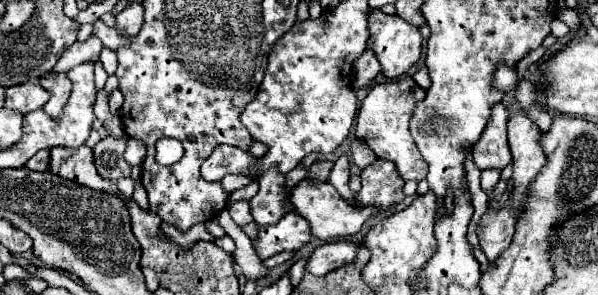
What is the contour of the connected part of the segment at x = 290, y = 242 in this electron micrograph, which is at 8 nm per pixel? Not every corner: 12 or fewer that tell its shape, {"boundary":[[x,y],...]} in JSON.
{"boundary":[[289,212],[259,228],[251,240],[257,256],[299,250],[311,240],[305,218]]}

